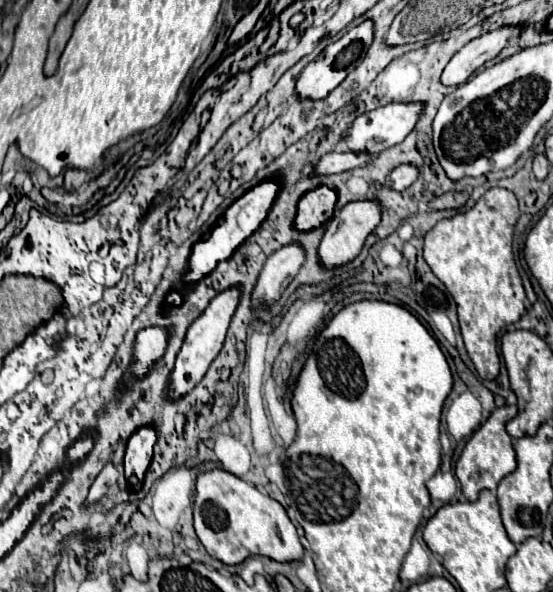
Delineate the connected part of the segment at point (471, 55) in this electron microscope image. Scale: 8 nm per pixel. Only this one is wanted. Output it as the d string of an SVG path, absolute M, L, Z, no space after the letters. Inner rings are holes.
M504 26L494 32L486 32L472 42L468 42L462 50L458 50L452 60L446 64L446 68L440 74L440 82L444 86L458 86L464 84L484 62L492 60L506 44L508 38L520 36L520 28Z

